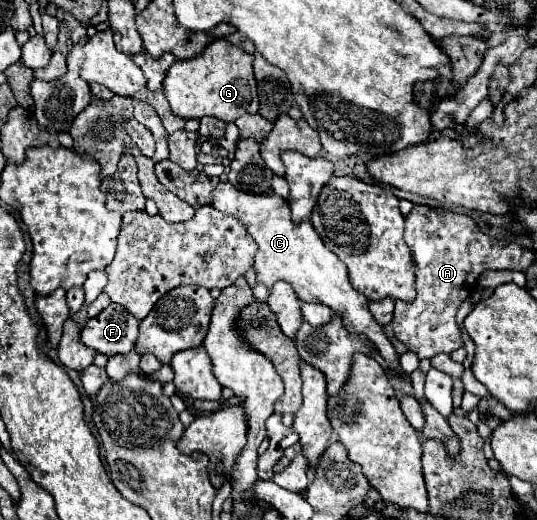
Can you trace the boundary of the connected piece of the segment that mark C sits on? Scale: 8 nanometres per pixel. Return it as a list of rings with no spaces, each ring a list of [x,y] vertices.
[[[219,182],[213,192],[213,206],[221,212],[231,212],[231,216],[241,218],[241,222],[257,242],[259,250],[255,254],[255,264],[253,264],[257,272],[257,280],[261,280],[267,286],[273,286],[277,280],[285,280],[293,286],[301,302],[319,302],[329,306],[333,312],[337,312],[343,318],[343,324],[349,332],[365,334],[377,346],[379,354],[385,358],[389,368],[393,368],[395,372],[401,370],[395,348],[387,340],[383,328],[371,316],[369,302],[365,300],[365,296],[361,296],[361,292],[357,292],[351,286],[345,264],[337,260],[337,256],[323,244],[323,240],[317,236],[309,220],[301,220],[301,224],[297,226],[291,222],[287,200],[283,200],[275,192],[249,194],[237,190],[229,182]]]

